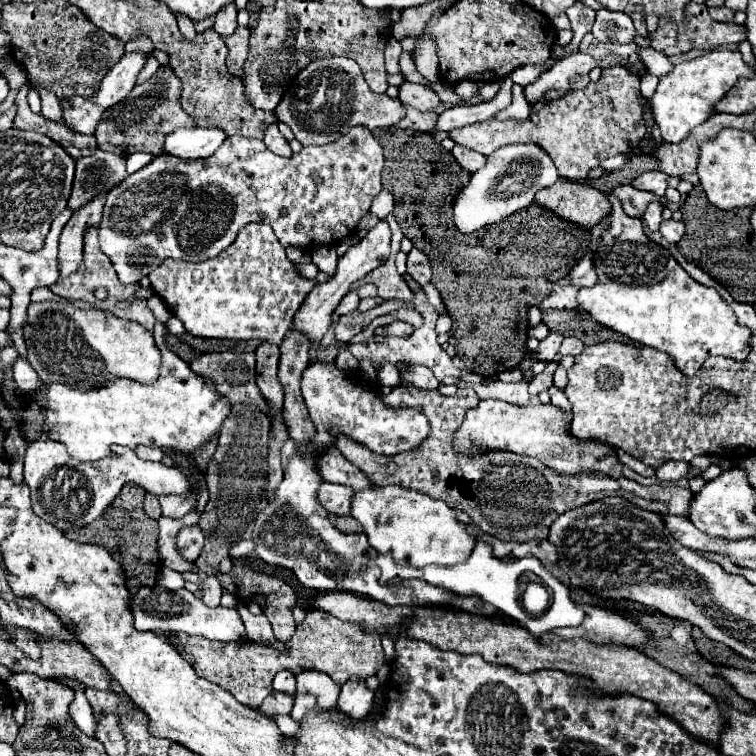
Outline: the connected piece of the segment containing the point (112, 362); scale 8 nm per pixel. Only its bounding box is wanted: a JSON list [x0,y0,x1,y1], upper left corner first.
[23,300,161,390]

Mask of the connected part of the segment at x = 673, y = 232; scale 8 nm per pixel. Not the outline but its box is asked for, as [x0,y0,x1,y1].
[661,220,685,244]

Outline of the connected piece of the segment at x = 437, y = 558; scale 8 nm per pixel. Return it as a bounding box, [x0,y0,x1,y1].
[353,486,477,566]

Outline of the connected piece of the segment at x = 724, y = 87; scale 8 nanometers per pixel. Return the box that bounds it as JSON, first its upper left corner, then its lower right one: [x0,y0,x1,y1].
[651,48,755,142]

